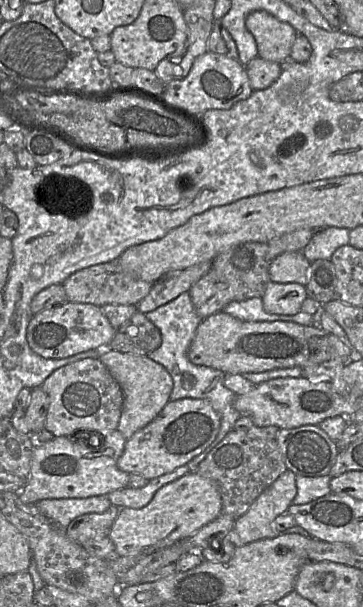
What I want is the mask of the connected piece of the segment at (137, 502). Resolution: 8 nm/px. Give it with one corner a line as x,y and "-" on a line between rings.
213,442
187,464
176,468
168,474
149,480
145,486
141,488
131,488
126,486
122,489
110,492
106,495
107,498
112,505
118,508
142,508
146,506
162,486
177,480
189,472
197,471
200,462
202,462
212,450
212,444

